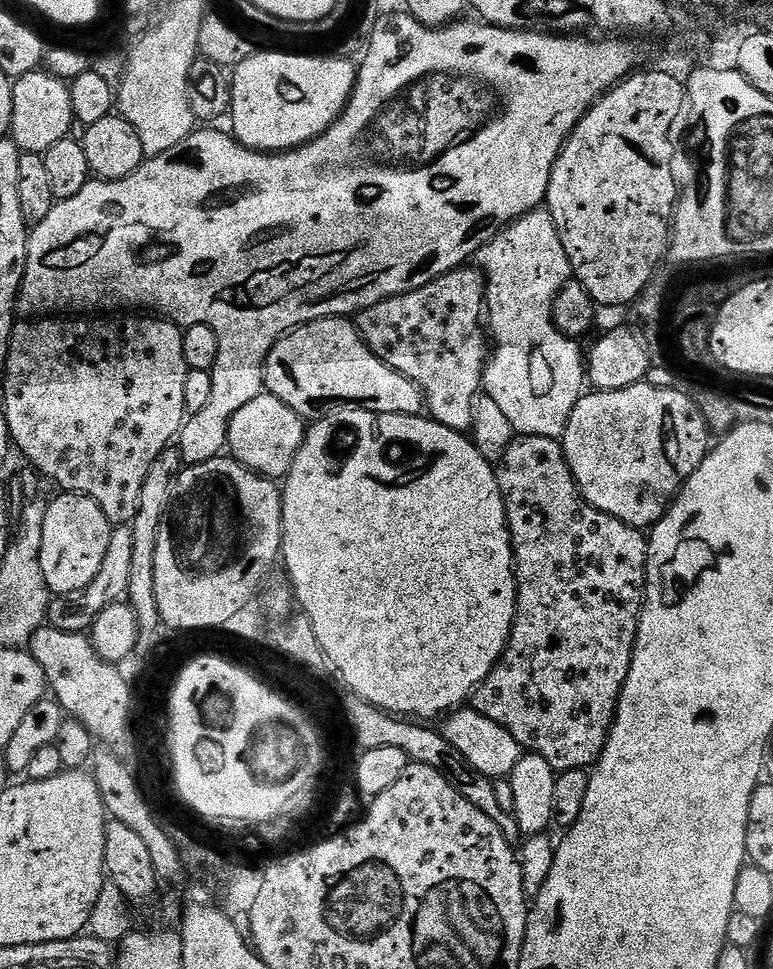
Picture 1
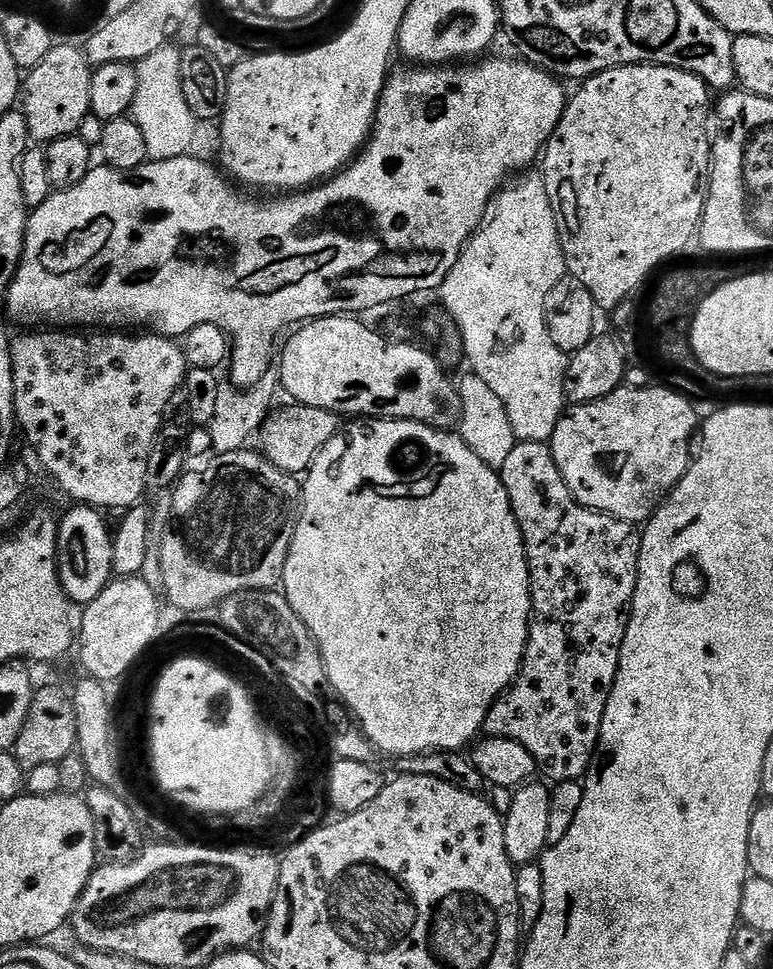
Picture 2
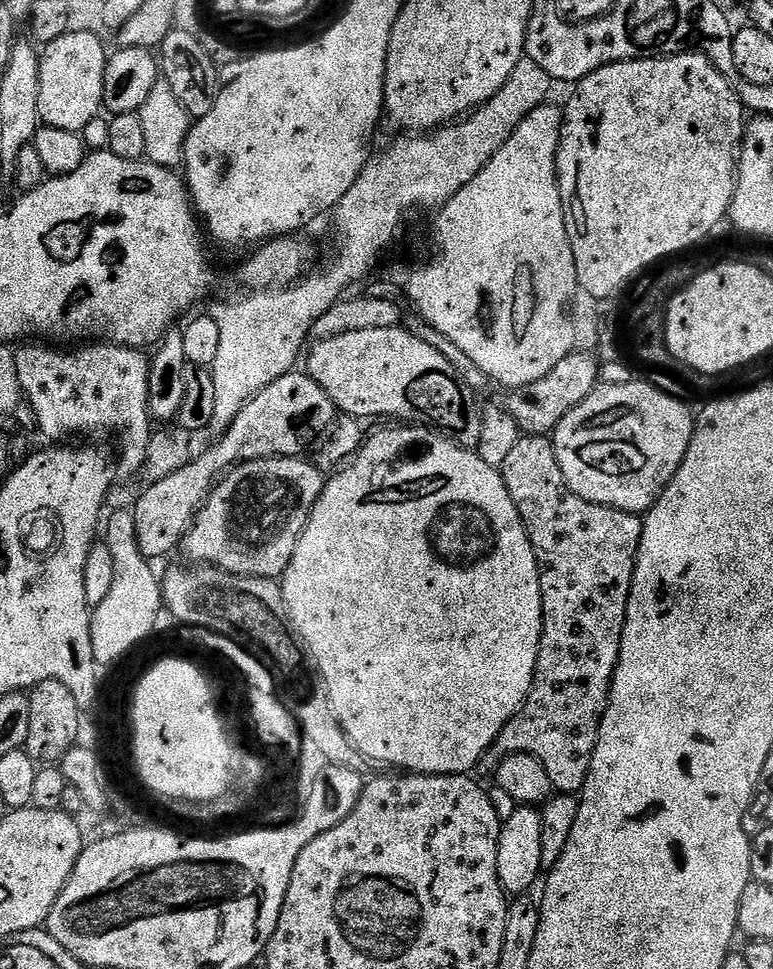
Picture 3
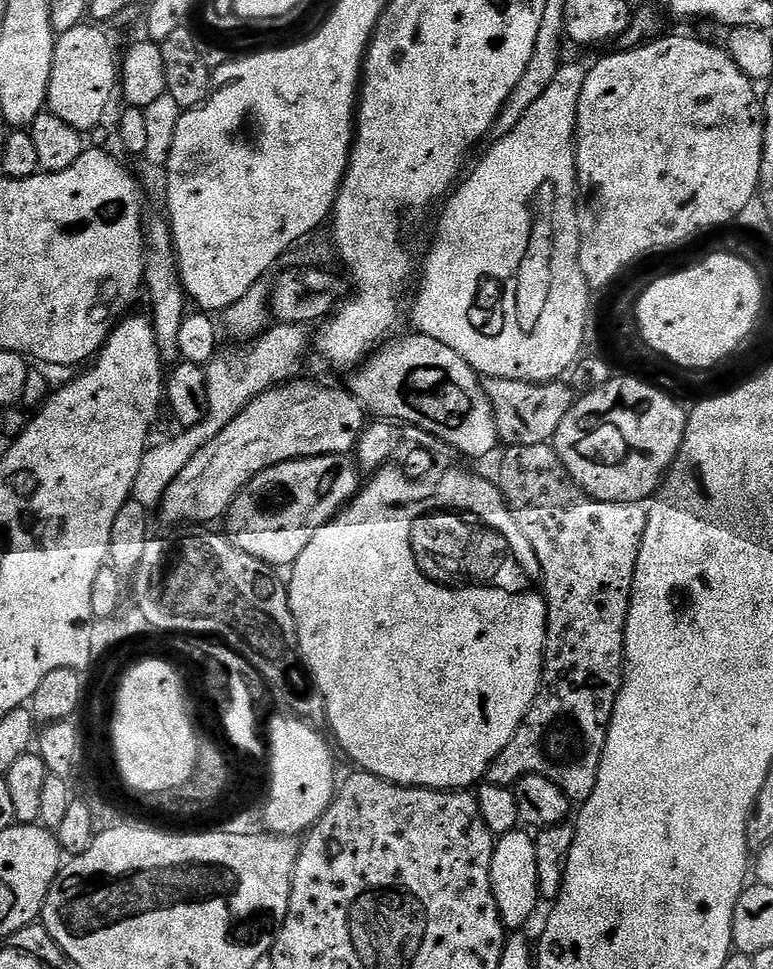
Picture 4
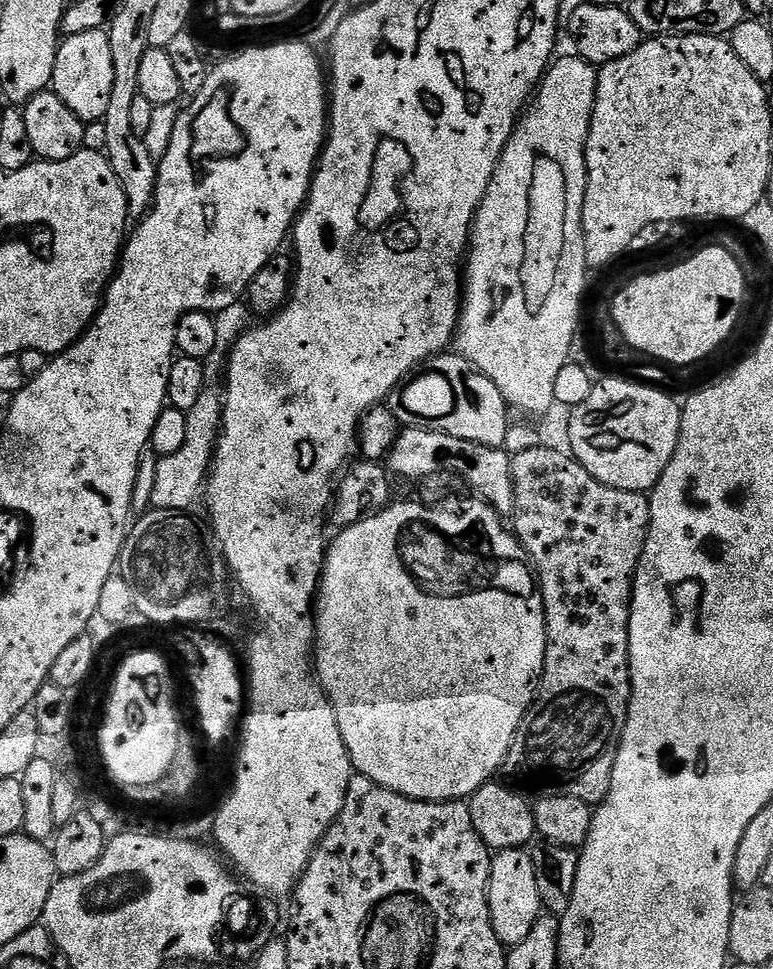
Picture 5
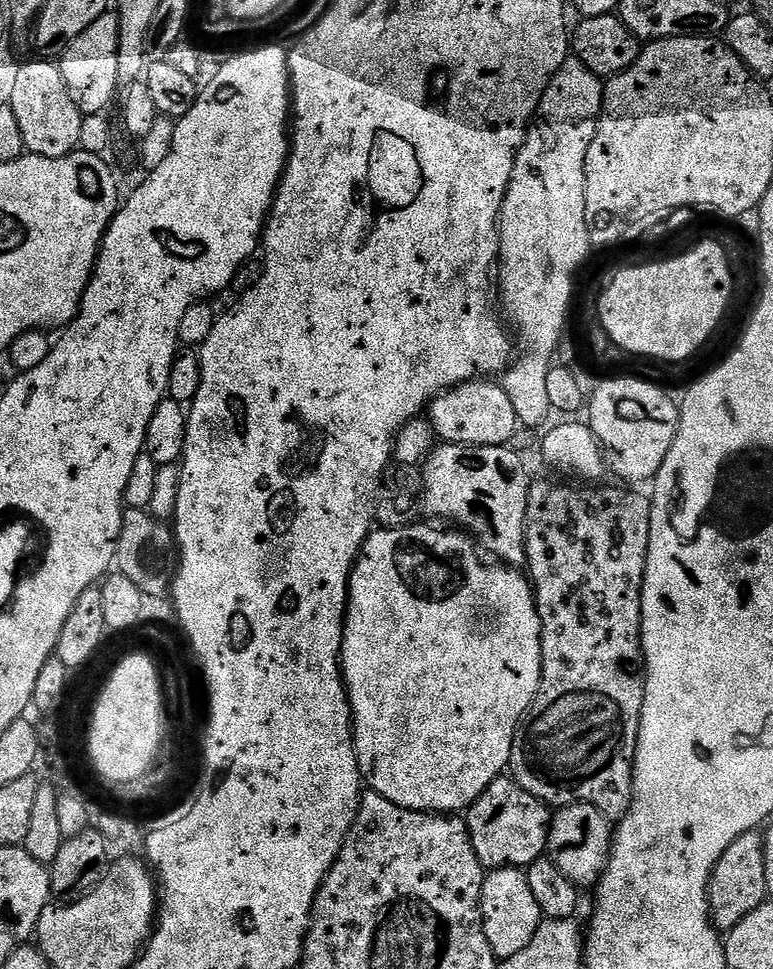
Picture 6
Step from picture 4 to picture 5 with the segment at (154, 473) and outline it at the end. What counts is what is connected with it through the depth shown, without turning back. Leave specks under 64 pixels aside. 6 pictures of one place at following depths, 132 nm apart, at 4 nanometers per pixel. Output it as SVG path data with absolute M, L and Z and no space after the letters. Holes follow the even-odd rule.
M241 302L234 306L226 306L226 310L215 313L214 350L208 355L204 364L204 383L202 398L193 409L185 413L184 436L182 446L166 455L159 457L152 491L151 507L154 510L164 509L167 512L189 511L196 498L205 491L206 481L214 459L216 439L220 436L220 417L224 414L222 403L222 373L226 368L226 357L232 351L237 338L244 335L250 327L250 311L247 303Z

